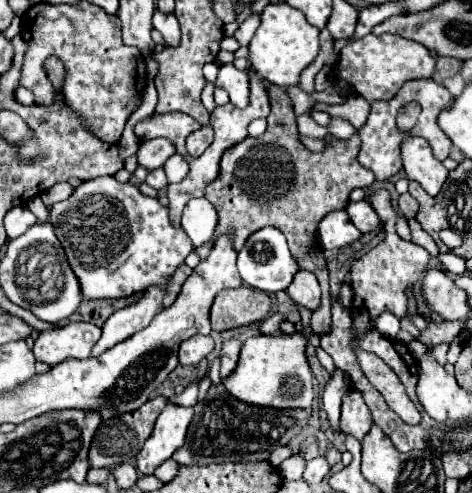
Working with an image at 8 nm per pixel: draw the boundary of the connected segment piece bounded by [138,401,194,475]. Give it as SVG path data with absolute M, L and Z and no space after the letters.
M170 401L166 403L152 435L138 453L138 471L142 471L144 475L154 473L160 463L170 459L172 453L184 445L186 429L192 421L192 415L192 407L180 407Z

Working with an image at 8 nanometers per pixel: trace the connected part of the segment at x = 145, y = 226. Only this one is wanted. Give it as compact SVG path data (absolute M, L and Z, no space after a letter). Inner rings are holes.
M114 177L82 181L66 201L60 201L50 209L50 223L80 281L82 293L88 299L118 299L144 291L150 285L166 285L174 269L194 249L188 235L168 223L168 209L162 207L158 199L142 195L134 183L118 183Z

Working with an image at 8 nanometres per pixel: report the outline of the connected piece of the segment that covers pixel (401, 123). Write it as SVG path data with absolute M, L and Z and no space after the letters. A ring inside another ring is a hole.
M413 102L407 103L404 107L402 107L397 115L397 125L399 129L403 131L410 130L415 125L420 111L420 107L418 112Z

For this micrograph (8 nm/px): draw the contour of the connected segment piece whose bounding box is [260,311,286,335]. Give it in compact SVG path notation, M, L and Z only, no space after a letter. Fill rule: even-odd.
M274 313L274 315L270 315L268 319L264 319L264 323L262 323L262 327L260 327L260 333L266 333L266 335L270 335L270 333L276 333L276 331L280 331L280 325L286 321L286 317L282 315L282 313Z

